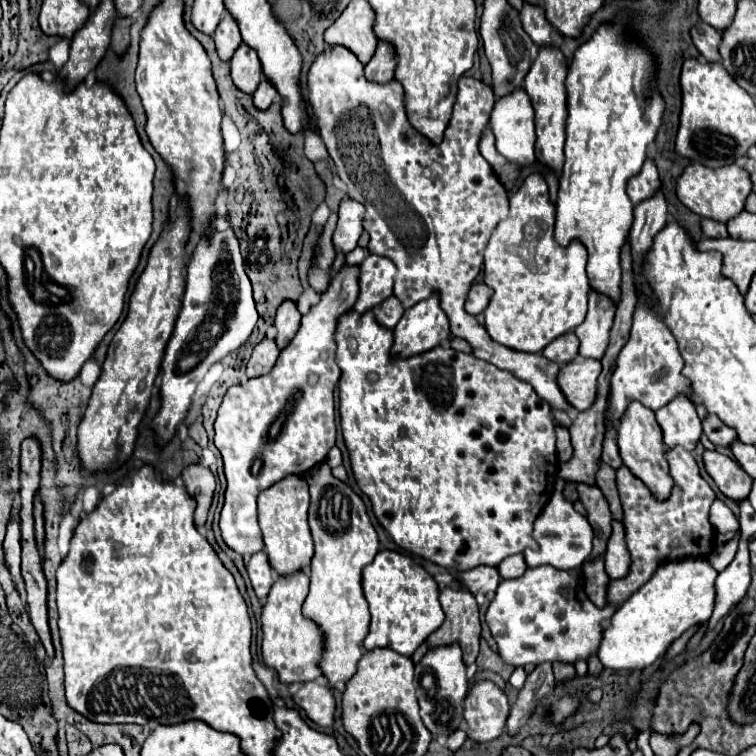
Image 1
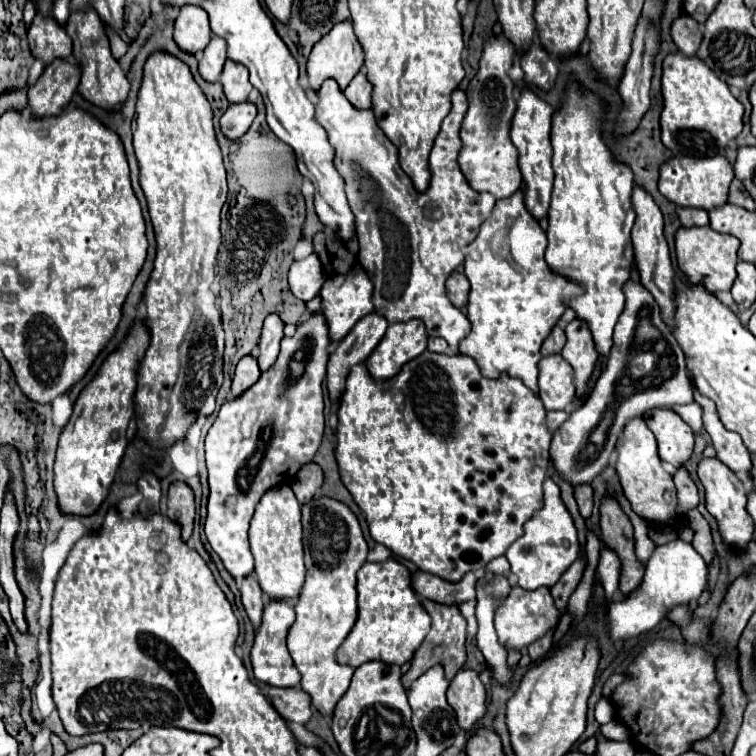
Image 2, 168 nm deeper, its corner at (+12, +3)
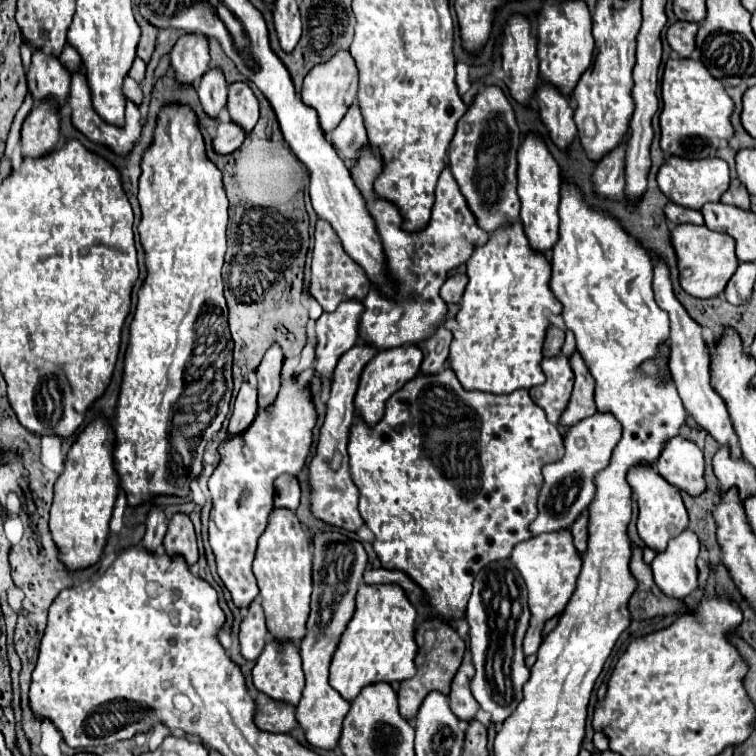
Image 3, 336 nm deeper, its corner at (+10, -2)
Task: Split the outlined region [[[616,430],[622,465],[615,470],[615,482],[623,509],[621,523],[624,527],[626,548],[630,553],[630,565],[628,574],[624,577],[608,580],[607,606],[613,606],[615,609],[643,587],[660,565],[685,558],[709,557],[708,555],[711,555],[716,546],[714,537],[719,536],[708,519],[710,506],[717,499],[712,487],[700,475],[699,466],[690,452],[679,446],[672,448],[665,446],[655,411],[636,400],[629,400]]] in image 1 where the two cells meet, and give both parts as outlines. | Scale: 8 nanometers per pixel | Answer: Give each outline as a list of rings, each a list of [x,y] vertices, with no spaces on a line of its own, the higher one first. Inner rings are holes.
[[[629,400],[616,430],[617,445],[620,450],[622,464],[644,482],[657,499],[668,498],[671,495],[673,482],[669,474],[669,465],[665,458],[667,446],[665,446],[663,441],[660,425],[656,421],[655,411],[636,400]]]
[[[683,447],[666,448],[665,458],[669,465],[673,487],[666,499],[657,499],[650,488],[624,464],[616,469],[615,482],[623,509],[626,548],[630,553],[628,574],[620,579],[609,578],[606,587],[607,606],[619,608],[633,593],[652,577],[664,563],[685,558],[707,558],[715,549],[714,537],[719,535],[710,523],[710,506],[717,499],[712,487],[700,475],[699,466],[690,452]]]

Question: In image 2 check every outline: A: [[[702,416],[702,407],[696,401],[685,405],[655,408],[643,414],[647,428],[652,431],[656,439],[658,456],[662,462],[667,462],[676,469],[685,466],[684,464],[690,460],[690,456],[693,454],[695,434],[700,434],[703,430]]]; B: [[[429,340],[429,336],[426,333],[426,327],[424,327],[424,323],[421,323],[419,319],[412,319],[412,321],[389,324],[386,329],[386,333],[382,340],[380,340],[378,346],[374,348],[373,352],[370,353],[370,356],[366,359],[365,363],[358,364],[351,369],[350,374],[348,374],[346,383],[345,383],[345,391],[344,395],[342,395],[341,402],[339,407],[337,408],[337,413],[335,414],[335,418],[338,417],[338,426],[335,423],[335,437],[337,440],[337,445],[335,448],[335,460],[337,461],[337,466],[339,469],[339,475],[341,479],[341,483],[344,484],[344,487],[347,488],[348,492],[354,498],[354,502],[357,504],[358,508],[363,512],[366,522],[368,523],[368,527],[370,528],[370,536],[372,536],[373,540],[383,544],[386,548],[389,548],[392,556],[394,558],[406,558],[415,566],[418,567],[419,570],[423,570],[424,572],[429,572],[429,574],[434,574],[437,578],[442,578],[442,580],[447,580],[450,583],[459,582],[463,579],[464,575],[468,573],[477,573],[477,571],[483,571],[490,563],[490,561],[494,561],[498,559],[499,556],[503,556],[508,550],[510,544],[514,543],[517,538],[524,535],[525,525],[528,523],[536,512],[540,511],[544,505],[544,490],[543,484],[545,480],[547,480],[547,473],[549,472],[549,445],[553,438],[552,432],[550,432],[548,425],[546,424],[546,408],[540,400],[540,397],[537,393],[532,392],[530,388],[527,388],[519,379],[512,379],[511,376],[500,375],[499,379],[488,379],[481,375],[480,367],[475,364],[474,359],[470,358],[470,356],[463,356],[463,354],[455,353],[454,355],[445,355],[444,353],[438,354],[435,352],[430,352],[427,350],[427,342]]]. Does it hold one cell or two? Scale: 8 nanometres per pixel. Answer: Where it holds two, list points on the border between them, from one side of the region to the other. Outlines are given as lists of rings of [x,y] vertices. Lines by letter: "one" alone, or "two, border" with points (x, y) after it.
A: two, border (668, 408), (682, 420), (695, 433)
B: two, border (426, 349), (408, 361), (395, 375), (387, 380), (375, 379), (365, 368), (365, 362)

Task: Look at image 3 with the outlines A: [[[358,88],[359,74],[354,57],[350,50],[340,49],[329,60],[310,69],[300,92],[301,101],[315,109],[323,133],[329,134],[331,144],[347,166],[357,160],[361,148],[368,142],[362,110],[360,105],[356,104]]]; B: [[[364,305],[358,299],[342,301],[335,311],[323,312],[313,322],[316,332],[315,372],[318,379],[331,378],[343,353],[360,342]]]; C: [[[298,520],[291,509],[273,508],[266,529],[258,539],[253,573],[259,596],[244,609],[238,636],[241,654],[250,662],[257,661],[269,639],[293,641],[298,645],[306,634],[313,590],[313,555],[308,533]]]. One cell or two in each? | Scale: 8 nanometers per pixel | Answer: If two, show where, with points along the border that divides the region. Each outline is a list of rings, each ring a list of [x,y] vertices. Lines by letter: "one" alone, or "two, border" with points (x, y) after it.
A: two, border (355, 103), (347, 109), (329, 134)
B: one
C: two, border (258, 597), (263, 610), (265, 625), (271, 637)

